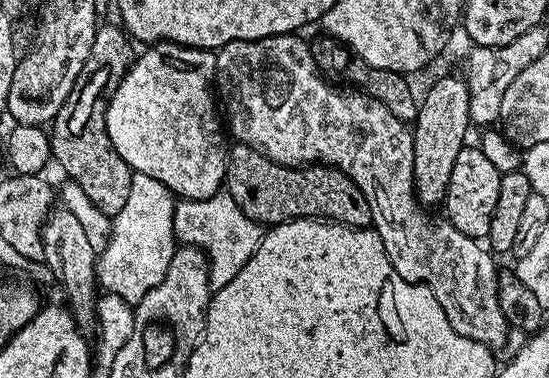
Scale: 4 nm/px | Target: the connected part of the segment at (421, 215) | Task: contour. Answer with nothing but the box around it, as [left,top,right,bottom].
[216,33,511,348]

